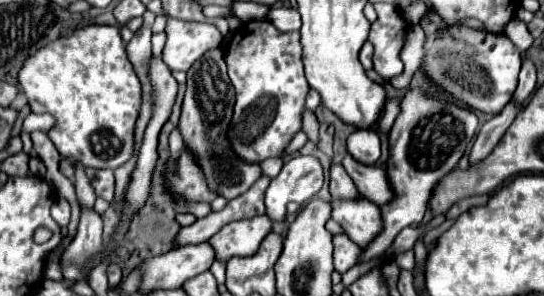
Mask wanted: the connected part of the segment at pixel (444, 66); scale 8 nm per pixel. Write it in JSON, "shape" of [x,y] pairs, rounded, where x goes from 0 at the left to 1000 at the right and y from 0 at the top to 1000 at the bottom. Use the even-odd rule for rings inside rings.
{"shape":[[[825,95],[803,101],[803,122],[785,149],[785,189],[778,236],[789,264],[833,318],[844,345],[892,385],[914,385],[939,338],[950,297],[950,257],[958,236],[958,176],[936,128],[914,128],[910,115],[869,95]]]}

